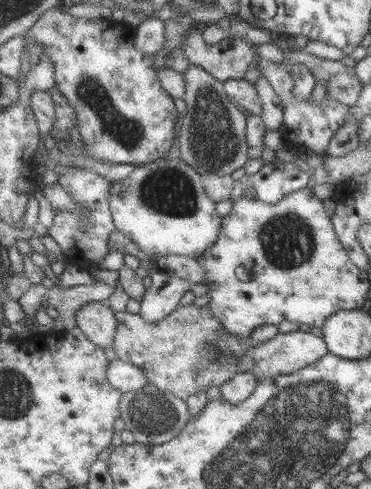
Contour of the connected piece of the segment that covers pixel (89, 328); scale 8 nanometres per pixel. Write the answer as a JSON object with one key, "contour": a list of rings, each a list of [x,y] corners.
{"contour":[[[106,302],[82,304],[76,312],[77,326],[84,335],[102,349],[114,347],[114,334],[117,328],[115,311]]]}

